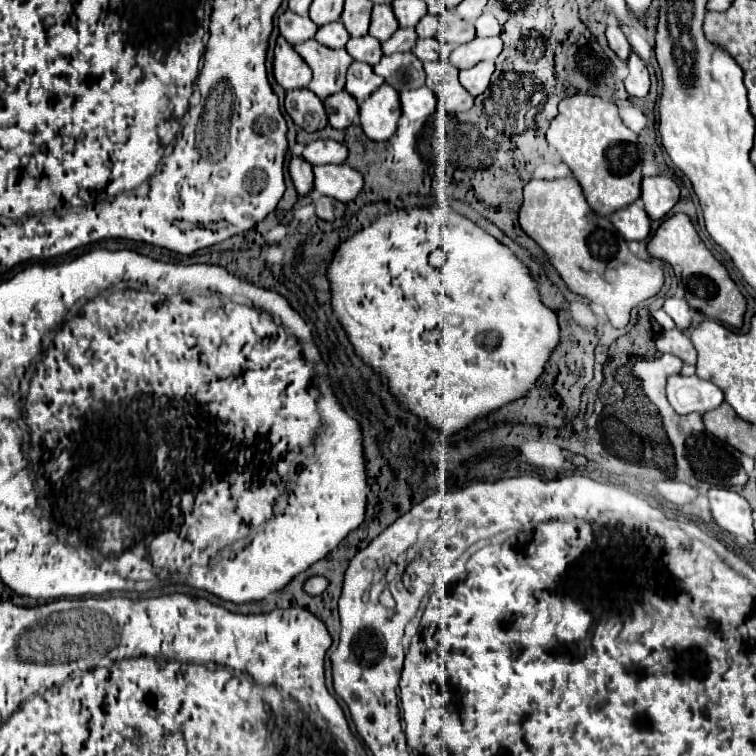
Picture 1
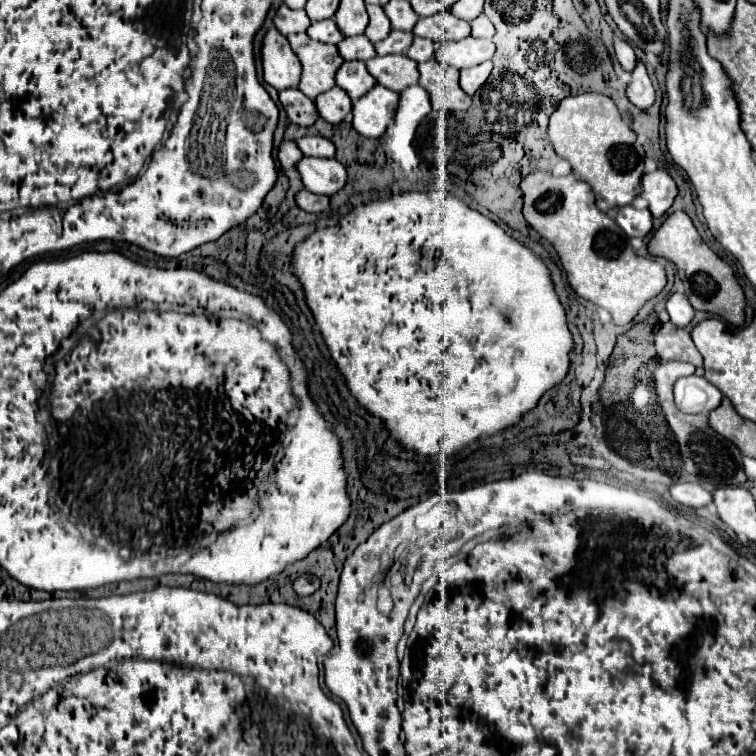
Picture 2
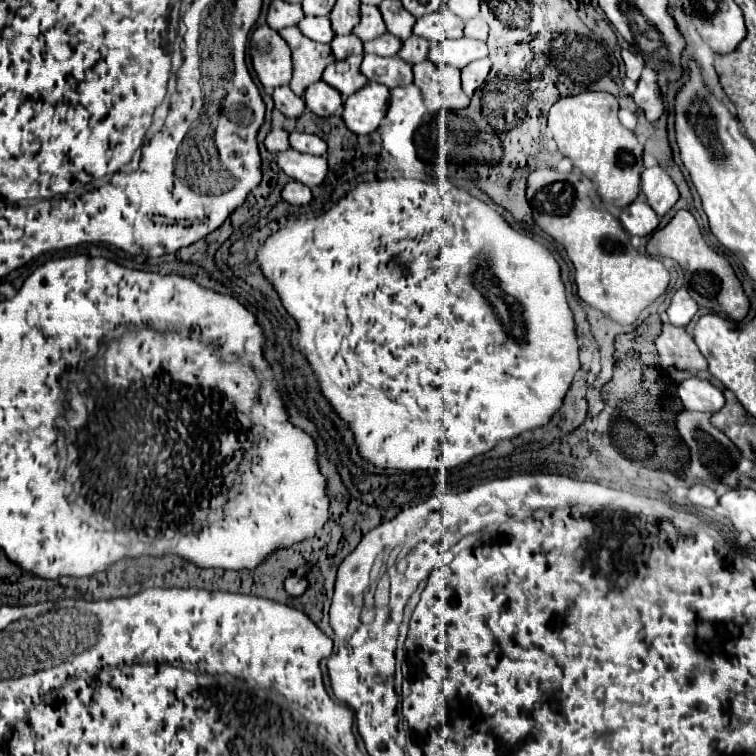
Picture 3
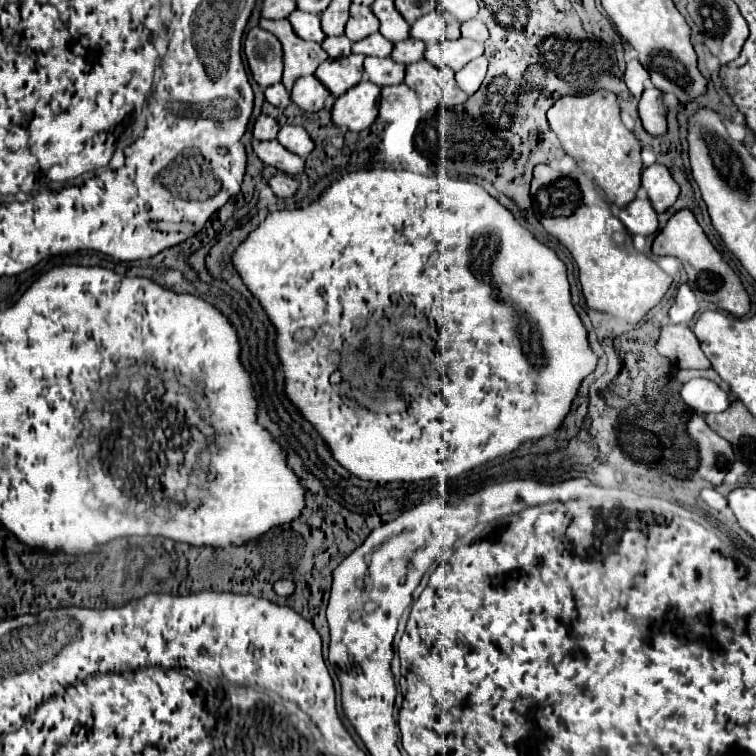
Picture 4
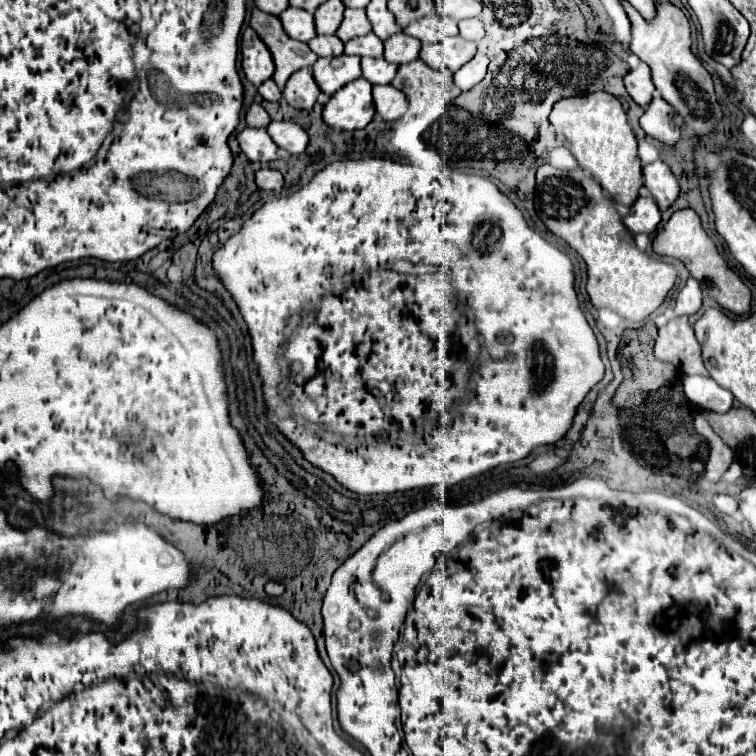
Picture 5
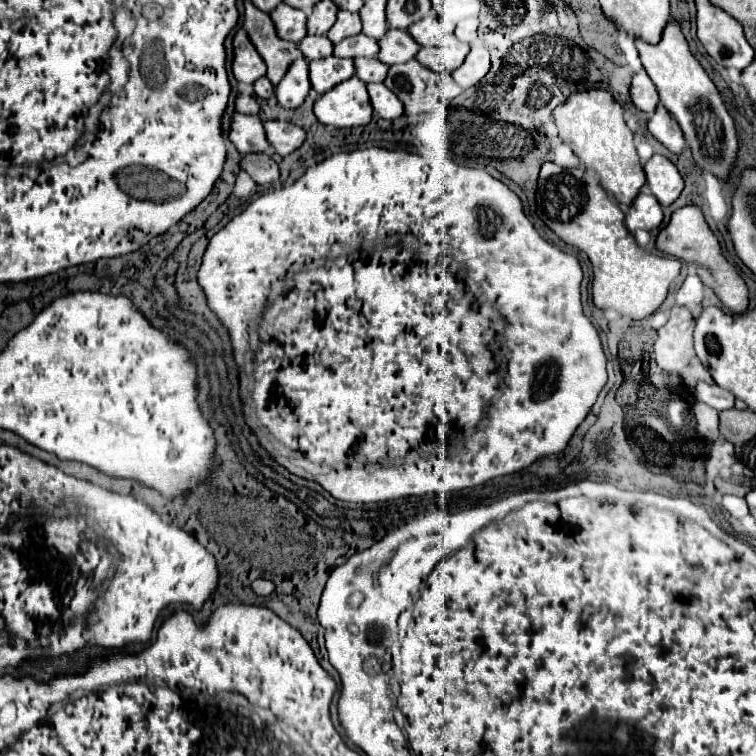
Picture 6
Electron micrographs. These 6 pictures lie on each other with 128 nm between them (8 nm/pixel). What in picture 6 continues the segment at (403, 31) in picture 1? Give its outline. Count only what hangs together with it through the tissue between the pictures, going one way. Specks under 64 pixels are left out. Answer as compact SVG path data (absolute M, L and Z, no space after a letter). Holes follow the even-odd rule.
M364 34L344 38L342 42L338 42L334 46L334 56L340 56L340 58L358 58L358 56L374 58L376 52L378 52L376 40L372 40L372 38L364 36Z

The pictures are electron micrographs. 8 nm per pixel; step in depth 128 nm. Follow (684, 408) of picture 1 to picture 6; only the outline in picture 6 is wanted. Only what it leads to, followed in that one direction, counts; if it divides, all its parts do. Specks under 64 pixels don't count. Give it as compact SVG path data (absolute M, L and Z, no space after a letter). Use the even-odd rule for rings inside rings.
M700 382L696 388L696 398L706 402L708 406L716 408L716 410L728 410L734 406L734 394L720 388L720 386L710 386L706 382Z

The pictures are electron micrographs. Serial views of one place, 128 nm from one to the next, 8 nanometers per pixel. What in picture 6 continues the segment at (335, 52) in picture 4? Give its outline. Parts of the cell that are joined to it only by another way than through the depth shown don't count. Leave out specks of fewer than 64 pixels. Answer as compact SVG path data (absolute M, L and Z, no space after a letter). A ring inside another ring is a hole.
M304 36L298 46L306 60L316 60L332 54L332 42L326 36Z

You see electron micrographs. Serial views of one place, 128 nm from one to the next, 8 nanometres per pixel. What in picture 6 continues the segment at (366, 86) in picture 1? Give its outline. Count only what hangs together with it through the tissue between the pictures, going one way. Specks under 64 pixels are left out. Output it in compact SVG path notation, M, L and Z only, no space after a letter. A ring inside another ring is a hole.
M326 56L310 62L310 84L318 94L334 88L336 84L354 76L354 60L352 58L336 58Z

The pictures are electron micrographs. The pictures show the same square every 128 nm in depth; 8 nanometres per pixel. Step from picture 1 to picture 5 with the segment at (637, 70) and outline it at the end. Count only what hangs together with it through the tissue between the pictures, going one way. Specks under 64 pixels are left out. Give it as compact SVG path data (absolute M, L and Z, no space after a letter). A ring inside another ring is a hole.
M654 96L652 104L646 108L644 116L640 118L640 126L648 136L668 146L674 146L680 138L680 132L676 126L676 112L660 96Z

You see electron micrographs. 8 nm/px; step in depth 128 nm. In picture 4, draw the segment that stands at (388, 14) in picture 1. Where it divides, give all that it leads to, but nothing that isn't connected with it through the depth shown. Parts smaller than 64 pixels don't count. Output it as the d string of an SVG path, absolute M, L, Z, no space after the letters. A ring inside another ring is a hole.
M352 4L350 6L350 18L346 22L344 34L352 42L358 42L358 40L362 40L362 38L366 38L366 36L370 36L374 32L378 32L378 20L372 14L372 10L368 6Z

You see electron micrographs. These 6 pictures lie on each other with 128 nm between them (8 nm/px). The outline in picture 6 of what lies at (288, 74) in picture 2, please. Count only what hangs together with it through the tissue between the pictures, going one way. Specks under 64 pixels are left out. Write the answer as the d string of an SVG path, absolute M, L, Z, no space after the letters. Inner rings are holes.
M242 28L236 30L232 38L232 46L234 46L234 58L232 58L234 78L244 84L254 84L260 76L264 76L266 68L260 60L260 54L252 48L252 42L248 40Z

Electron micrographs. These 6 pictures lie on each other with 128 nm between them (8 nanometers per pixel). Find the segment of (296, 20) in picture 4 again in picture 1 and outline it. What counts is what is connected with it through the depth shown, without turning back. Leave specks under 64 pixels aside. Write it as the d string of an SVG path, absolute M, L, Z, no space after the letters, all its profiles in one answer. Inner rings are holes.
M330 22L326 26L320 26L316 36L314 36L320 44L330 46L330 48L344 48L344 44L350 40L350 34L346 32L346 28L342 26L342 22Z

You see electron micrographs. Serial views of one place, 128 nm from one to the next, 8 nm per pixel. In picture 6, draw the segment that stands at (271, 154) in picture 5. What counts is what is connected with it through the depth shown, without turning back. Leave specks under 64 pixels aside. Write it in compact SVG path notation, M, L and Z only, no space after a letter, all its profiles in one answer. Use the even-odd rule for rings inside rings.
M234 112L228 138L238 148L240 154L268 152L268 140L264 136L262 120L258 116L248 116L248 114Z

